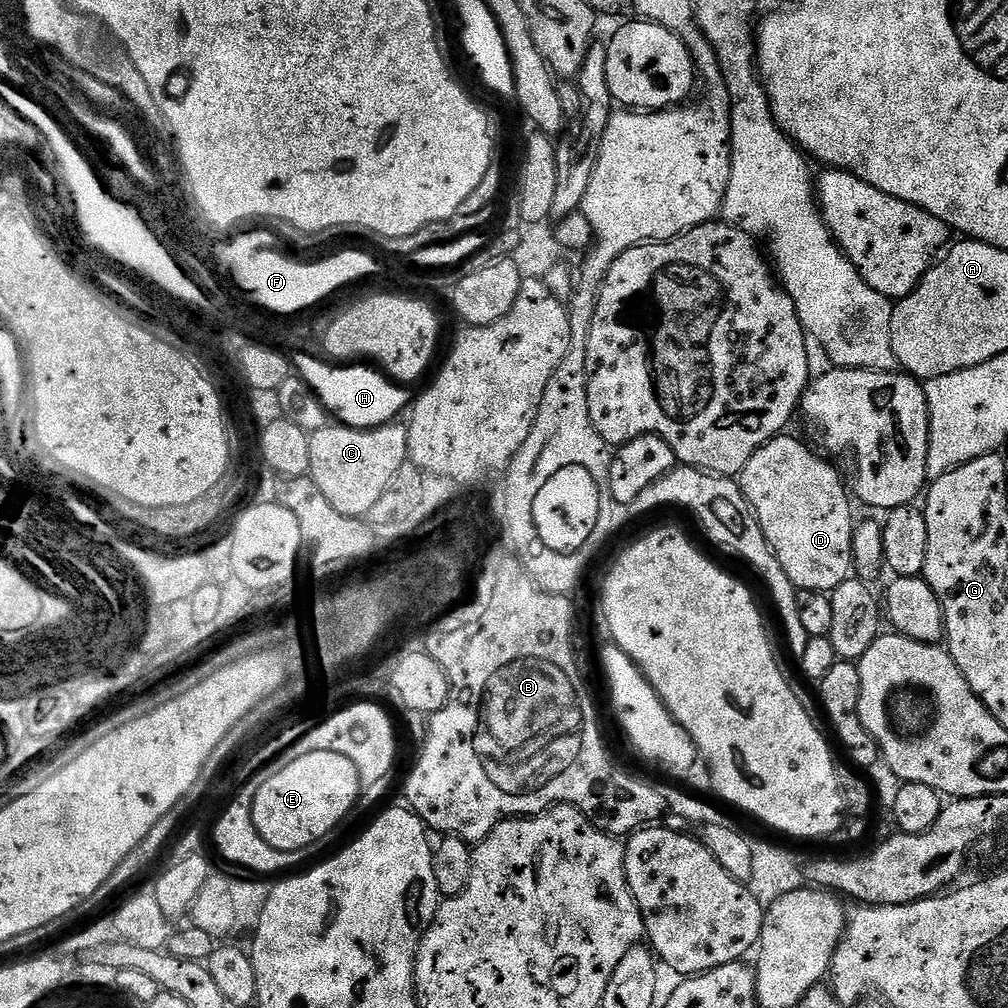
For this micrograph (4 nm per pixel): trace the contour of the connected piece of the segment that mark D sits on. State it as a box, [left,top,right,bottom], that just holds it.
[738,434,854,594]

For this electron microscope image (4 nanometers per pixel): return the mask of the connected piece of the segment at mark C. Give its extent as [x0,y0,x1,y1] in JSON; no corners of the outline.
[308,422,408,518]

